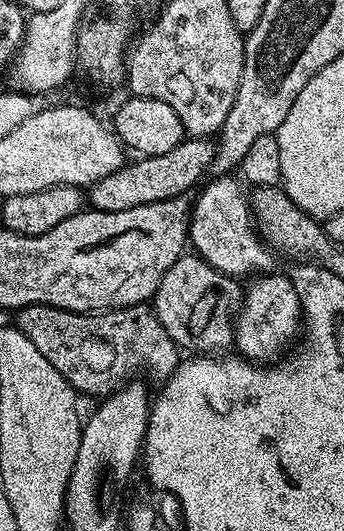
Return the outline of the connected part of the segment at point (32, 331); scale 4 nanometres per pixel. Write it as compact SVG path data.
M146 303L91 314L32 304L17 312L16 326L56 367L64 381L83 396L108 396L145 367L152 378L165 381L180 362L180 348L160 325L153 306Z

